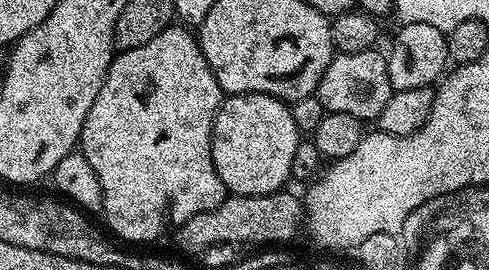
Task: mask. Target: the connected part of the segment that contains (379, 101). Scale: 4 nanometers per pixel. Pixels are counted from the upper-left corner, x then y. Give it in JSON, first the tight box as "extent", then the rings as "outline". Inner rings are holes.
{"extent":[317,48,392,120],"outline":[[[372,48],[365,52],[336,53],[329,68],[325,68],[321,76],[317,96],[326,113],[349,112],[349,116],[375,120],[381,108],[389,104],[392,93],[386,53],[382,49],[379,51],[379,48]]]}

